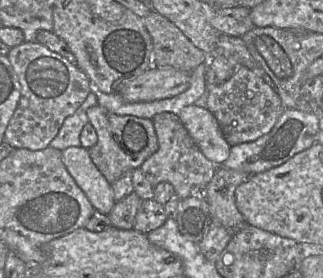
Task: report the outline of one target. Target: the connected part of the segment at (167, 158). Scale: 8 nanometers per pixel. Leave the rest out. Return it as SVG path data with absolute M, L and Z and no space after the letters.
M163 112L152 118L158 139L157 151L141 165L141 170L150 184L155 187L161 182L173 185L178 198L190 196L191 189L197 185L207 185L212 179L217 165L209 161L190 137L178 115Z

